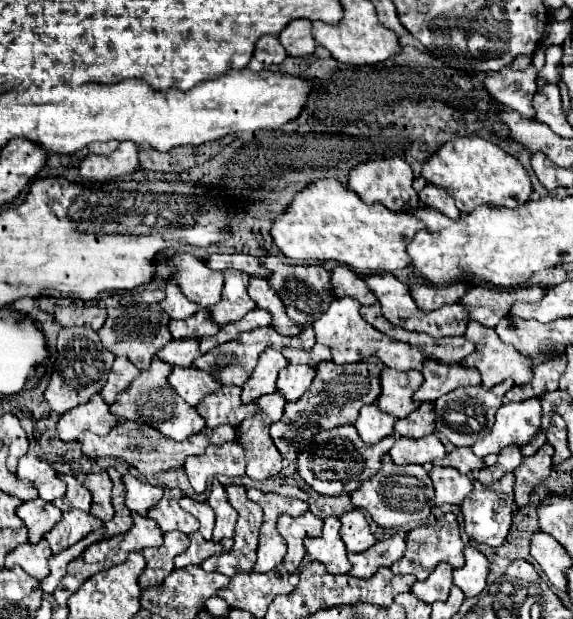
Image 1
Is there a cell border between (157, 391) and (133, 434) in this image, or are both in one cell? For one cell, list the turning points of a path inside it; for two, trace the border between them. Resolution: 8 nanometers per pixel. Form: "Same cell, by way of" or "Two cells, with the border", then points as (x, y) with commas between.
Two cells, with the border (119, 421), (132, 421), (137, 422), (139, 425), (154, 427), (158, 432), (165, 434), (176, 442), (183, 442), (186, 438), (199, 434), (206, 428)

